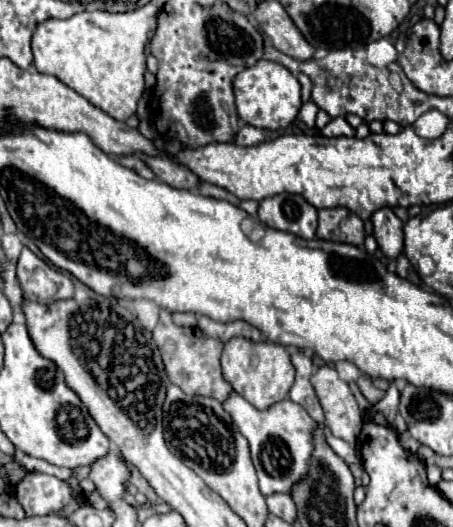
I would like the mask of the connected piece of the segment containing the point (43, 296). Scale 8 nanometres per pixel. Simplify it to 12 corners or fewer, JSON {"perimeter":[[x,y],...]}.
{"perimeter":[[26,246],[18,280],[32,302],[72,298],[70,276]]}

